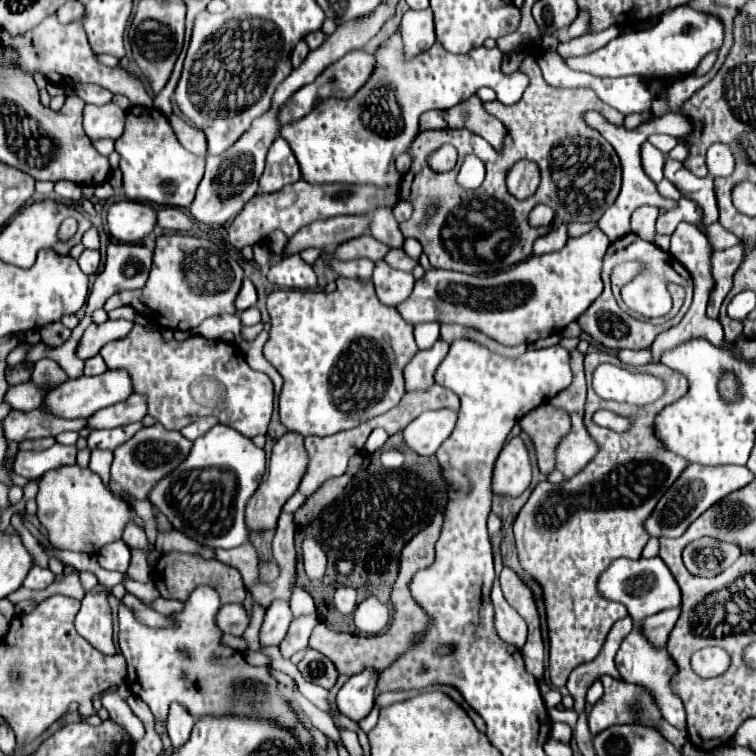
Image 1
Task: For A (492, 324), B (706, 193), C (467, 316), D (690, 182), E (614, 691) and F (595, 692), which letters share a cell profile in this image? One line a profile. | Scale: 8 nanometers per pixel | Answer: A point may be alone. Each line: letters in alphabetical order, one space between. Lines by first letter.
A C
B D
E
F

